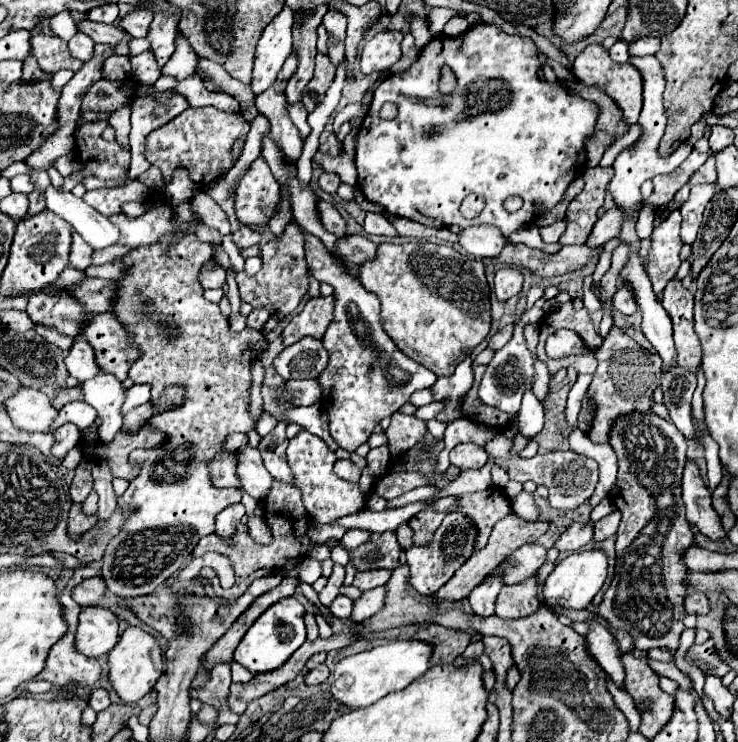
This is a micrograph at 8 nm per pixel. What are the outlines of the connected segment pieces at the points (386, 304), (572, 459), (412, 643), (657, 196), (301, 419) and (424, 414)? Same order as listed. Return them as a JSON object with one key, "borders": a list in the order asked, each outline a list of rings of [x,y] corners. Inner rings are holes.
{"borders":[[[[411,240],[407,244],[379,244],[377,258],[359,268],[359,282],[365,290],[373,292],[381,302],[383,328],[395,346],[411,360],[423,364],[437,376],[451,376],[455,366],[471,356],[491,330],[489,286],[485,280],[483,262],[463,254],[447,244],[431,244]]],[[[495,434],[487,444],[483,444],[485,452],[489,458],[495,460],[497,466],[501,466],[503,470],[507,470],[511,480],[517,482],[527,482],[533,480],[535,484],[543,484],[549,488],[549,504],[557,510],[575,510],[579,508],[585,500],[591,498],[597,478],[599,478],[599,470],[597,470],[597,462],[591,458],[585,458],[581,454],[575,454],[571,450],[567,452],[547,452],[547,454],[537,454],[535,458],[521,458],[511,454],[513,448],[513,438],[507,438],[505,434]]],[[[397,640],[397,642],[377,646],[373,650],[367,650],[367,652],[347,656],[339,660],[333,670],[331,694],[339,704],[351,710],[371,706],[383,696],[391,692],[399,692],[407,684],[411,684],[415,678],[423,676],[429,668],[429,658],[431,658],[431,646],[417,640]]],[[[693,150],[693,152],[689,154],[689,158],[687,158],[681,166],[677,166],[673,172],[655,176],[655,178],[653,178],[655,190],[653,190],[653,194],[651,194],[649,198],[643,200],[643,204],[645,204],[645,206],[651,206],[651,208],[655,208],[655,210],[661,208],[661,206],[665,206],[665,204],[669,204],[669,202],[673,200],[673,196],[677,194],[677,190],[681,190],[681,188],[689,182],[689,178],[693,176],[693,172],[695,172],[697,168],[700,168],[707,158],[709,158],[709,154]]],[[[321,404],[309,406],[309,408],[291,408],[285,412],[285,420],[303,426],[307,432],[311,432],[313,436],[319,436],[329,450],[337,450],[339,446],[335,444],[335,440],[331,440],[329,428],[327,428],[327,416],[323,416],[323,408]]],[[[435,402],[435,404],[429,404],[429,406],[419,408],[419,410],[415,412],[415,416],[421,418],[421,420],[431,420],[431,418],[435,418],[443,408],[445,408],[443,402]]]]}

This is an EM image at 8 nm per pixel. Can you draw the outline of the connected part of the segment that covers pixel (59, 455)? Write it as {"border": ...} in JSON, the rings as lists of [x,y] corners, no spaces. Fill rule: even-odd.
{"border":[[[65,424],[61,426],[59,430],[55,430],[55,444],[51,448],[51,454],[53,458],[57,460],[63,460],[67,456],[67,452],[77,446],[77,440],[79,440],[79,428],[73,426],[73,424]]]}

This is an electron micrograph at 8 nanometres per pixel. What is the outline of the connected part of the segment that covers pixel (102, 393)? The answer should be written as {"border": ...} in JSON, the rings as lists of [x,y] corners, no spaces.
{"border":[[[97,374],[95,378],[83,382],[83,400],[97,410],[97,416],[103,420],[99,426],[99,438],[103,442],[113,440],[123,424],[121,406],[125,402],[125,390],[113,374]]]}

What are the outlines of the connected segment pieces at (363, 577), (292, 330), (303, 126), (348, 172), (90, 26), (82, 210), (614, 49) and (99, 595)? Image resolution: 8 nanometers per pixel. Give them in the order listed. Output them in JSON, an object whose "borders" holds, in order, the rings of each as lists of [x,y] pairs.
{"borders":[[[[379,570],[379,572],[357,572],[353,586],[357,586],[361,592],[365,592],[365,590],[373,590],[377,586],[385,586],[389,578],[391,578],[391,572],[383,572],[383,570]]],[[[319,296],[319,298],[311,298],[305,308],[293,316],[293,320],[283,328],[283,346],[295,344],[305,336],[313,336],[313,338],[323,338],[327,326],[333,320],[333,304],[335,298],[333,296]]],[[[287,104],[287,110],[289,110],[289,116],[291,116],[291,122],[299,128],[301,136],[307,138],[309,136],[309,124],[307,124],[307,110],[303,108],[303,104]]],[[[317,151],[314,161],[316,161],[324,171],[339,175],[341,182],[348,183],[349,185],[357,183],[357,170],[355,169],[354,158],[352,156],[342,153],[337,157],[331,157],[330,155]]],[[[83,20],[77,24],[79,32],[87,34],[95,44],[107,44],[113,48],[115,56],[129,56],[129,42],[133,40],[129,34],[119,30],[117,26],[107,26],[107,24],[97,24],[91,20]]],[[[57,188],[53,190],[43,190],[47,208],[55,214],[59,214],[63,220],[67,220],[73,230],[93,248],[101,250],[107,246],[117,244],[119,240],[119,230],[111,220],[89,204],[85,204],[81,198],[73,196],[71,192],[61,192]]],[[[617,40],[617,44],[611,46],[609,50],[609,56],[613,62],[617,64],[625,64],[629,60],[629,50],[627,50],[627,42],[625,40]]],[[[97,576],[97,578],[89,578],[89,580],[81,582],[81,584],[77,584],[77,586],[73,588],[71,596],[73,596],[73,600],[75,600],[79,606],[93,606],[93,604],[97,604],[99,600],[103,600],[103,592],[105,592],[105,584],[103,584],[103,580],[99,580],[99,576]]]]}

